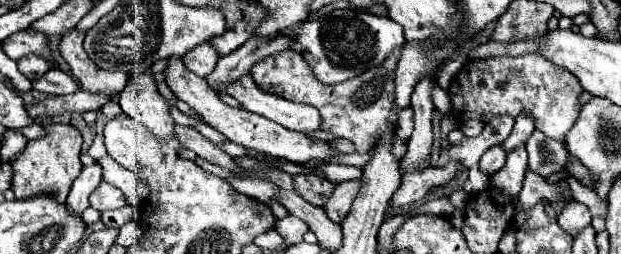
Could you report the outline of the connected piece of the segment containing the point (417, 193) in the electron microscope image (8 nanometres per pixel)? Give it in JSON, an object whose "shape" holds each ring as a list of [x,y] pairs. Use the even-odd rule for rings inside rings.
{"shape":[[[451,161],[445,167],[427,167],[427,169],[417,171],[417,173],[409,173],[409,175],[405,173],[401,177],[399,189],[389,199],[389,207],[399,209],[399,207],[409,207],[413,203],[419,203],[431,187],[451,181],[461,167],[463,167],[461,163]]]}

